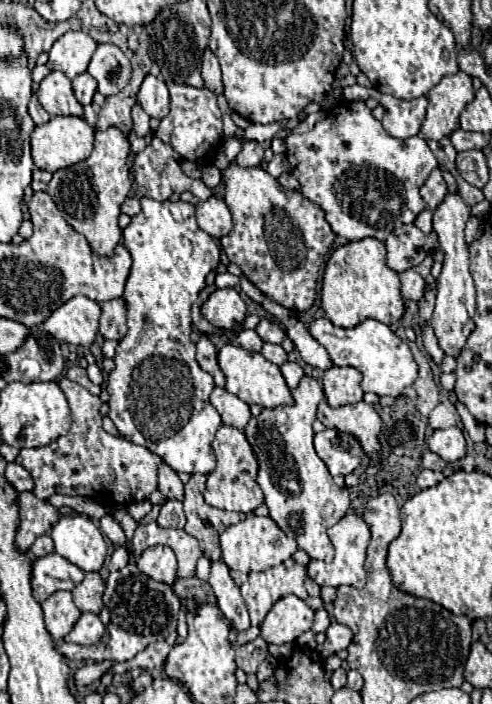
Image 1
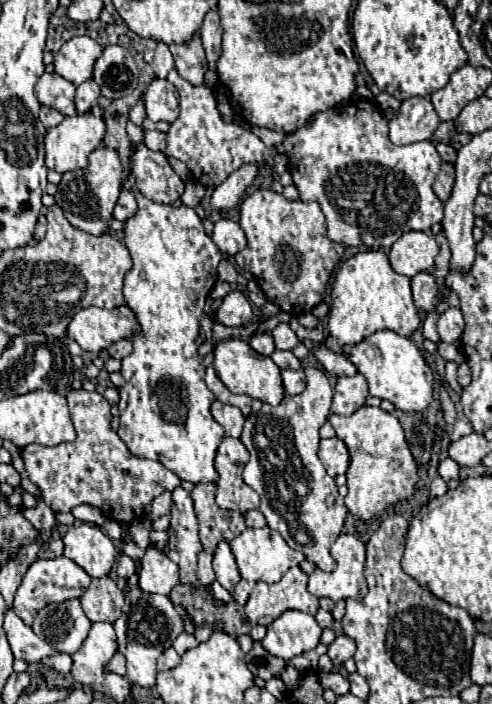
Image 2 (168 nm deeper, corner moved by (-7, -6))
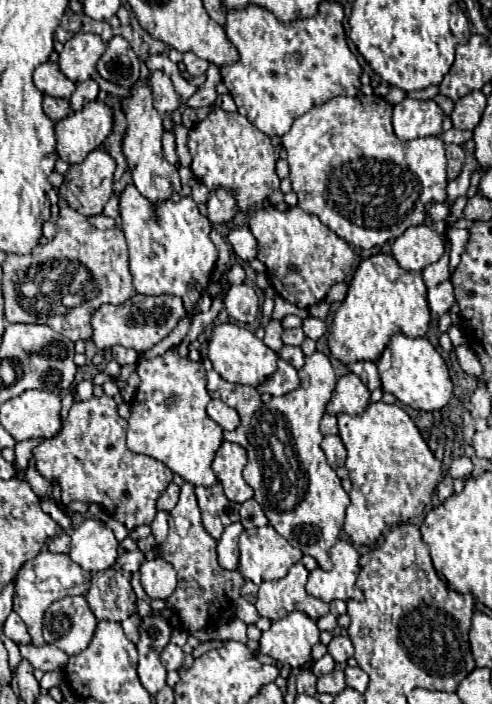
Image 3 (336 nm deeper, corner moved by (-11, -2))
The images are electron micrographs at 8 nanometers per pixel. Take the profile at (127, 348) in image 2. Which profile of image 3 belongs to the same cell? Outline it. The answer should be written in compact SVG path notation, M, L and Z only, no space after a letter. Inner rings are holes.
M114 346L114 348L112 348L112 358L114 358L120 366L124 366L124 364L134 364L136 358L138 358L138 352L134 352L134 350L130 350L130 348L124 348L124 346Z

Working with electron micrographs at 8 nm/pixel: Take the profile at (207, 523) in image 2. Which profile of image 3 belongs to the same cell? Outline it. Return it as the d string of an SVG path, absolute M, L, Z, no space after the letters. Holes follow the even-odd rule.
M214 484L210 488L198 486L196 488L196 496L198 496L198 506L202 512L202 524L204 528L218 540L222 530L232 524L238 522L238 510L240 504L238 502L230 502L224 496L224 490L220 484Z

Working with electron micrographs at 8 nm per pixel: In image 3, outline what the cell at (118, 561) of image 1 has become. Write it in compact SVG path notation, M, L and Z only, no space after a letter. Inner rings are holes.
M140 550L127 552L122 562L122 569L128 573L134 573L139 570L141 564L145 561L144 553Z

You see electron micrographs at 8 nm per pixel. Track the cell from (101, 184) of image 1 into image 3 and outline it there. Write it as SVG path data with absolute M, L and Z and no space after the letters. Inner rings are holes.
M102 148L90 152L82 164L72 164L64 174L58 196L64 198L76 212L96 216L112 196L114 158Z

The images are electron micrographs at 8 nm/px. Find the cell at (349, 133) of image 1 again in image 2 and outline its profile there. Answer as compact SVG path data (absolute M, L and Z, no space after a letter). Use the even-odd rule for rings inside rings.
M356 100L356 102L350 102L346 106L314 114L314 120L312 120L312 124L308 128L304 126L304 128L296 130L294 134L290 134L284 140L284 148L286 148L286 156L288 156L288 170L292 174L294 186L300 192L300 200L314 200L314 202L320 204L320 208L322 208L322 212L326 216L326 222L328 222L328 238L334 240L334 242L340 242L344 246L366 246L366 248L374 248L374 250L390 250L390 246L404 232L410 232L410 230L428 230L428 228L432 228L434 224L438 224L442 220L442 202L432 192L432 184L434 184L436 174L440 172L440 164L442 164L440 156L438 156L438 152L434 148L434 144L430 140L426 140L426 142L408 144L408 146L394 146L390 142L390 138L388 138L388 124L386 124L380 108L374 102Z

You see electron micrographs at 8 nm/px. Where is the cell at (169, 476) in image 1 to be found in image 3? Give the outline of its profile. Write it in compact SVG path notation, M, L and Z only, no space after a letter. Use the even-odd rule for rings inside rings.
M186 482L180 490L180 500L178 500L176 508L170 512L170 532L164 540L164 544L158 548L158 552L160 552L160 558L170 562L176 570L178 586L166 598L166 602L172 604L172 610L180 618L182 628L186 632L190 632L188 640L184 644L184 652L188 652L188 654L200 644L200 640L194 638L192 632L214 628L220 618L220 612L230 608L236 602L236 598L240 598L240 588L244 584L244 578L240 576L238 570L224 570L218 564L216 544L218 542L206 532L206 528L200 520L200 508L196 502L194 486L190 482Z

